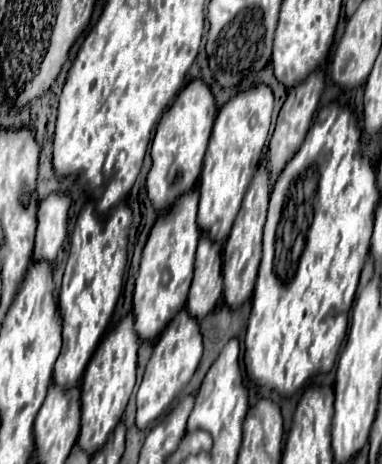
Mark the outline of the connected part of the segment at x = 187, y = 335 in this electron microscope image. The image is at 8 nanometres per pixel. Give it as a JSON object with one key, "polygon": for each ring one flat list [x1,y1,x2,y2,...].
{"polygon":[[186,309,178,311,178,315,168,323,166,331,156,339,152,357,146,365,144,379,140,383,140,389,136,393,136,425,138,429,148,427,152,421,156,421,168,407,172,405,174,397,182,391,182,387,190,381,194,375,198,363,202,357,202,335,200,335,200,325,198,319,194,319]]}

